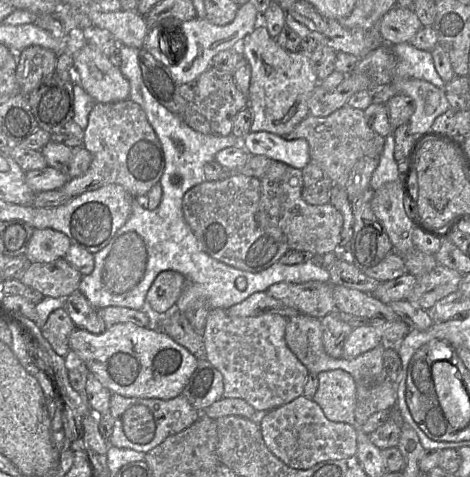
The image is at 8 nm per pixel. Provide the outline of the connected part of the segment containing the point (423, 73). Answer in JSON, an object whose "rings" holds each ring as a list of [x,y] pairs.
{"rings":[[[410,42],[389,46],[397,57],[395,75],[422,79],[438,88],[444,89],[446,82],[435,69],[433,56],[430,51],[420,50]]]}

